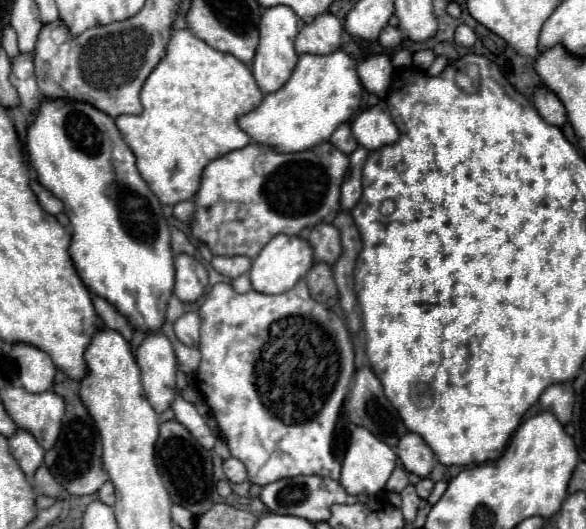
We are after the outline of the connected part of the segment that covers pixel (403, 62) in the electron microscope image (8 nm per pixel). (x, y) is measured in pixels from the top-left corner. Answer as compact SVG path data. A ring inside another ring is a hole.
M404 49L402 51L396 51L394 57L392 57L392 63L398 69L408 69L412 65L412 55L408 51L404 51Z

